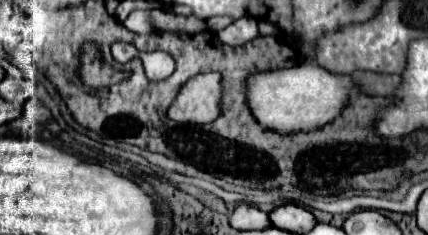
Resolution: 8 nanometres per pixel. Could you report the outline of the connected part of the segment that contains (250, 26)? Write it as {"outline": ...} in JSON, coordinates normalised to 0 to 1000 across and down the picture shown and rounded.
{"outline":[[[565,72],[537,98],[528,123],[505,140],[523,191],[565,191],[593,157],[603,157],[603,98],[589,72]]]}

